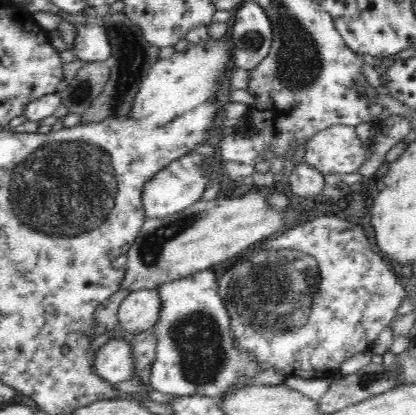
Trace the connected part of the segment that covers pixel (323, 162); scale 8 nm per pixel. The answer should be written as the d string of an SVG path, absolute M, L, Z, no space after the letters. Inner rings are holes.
M337 124L314 134L306 143L306 165L326 174L354 174L370 157L370 149L362 147L355 127Z

